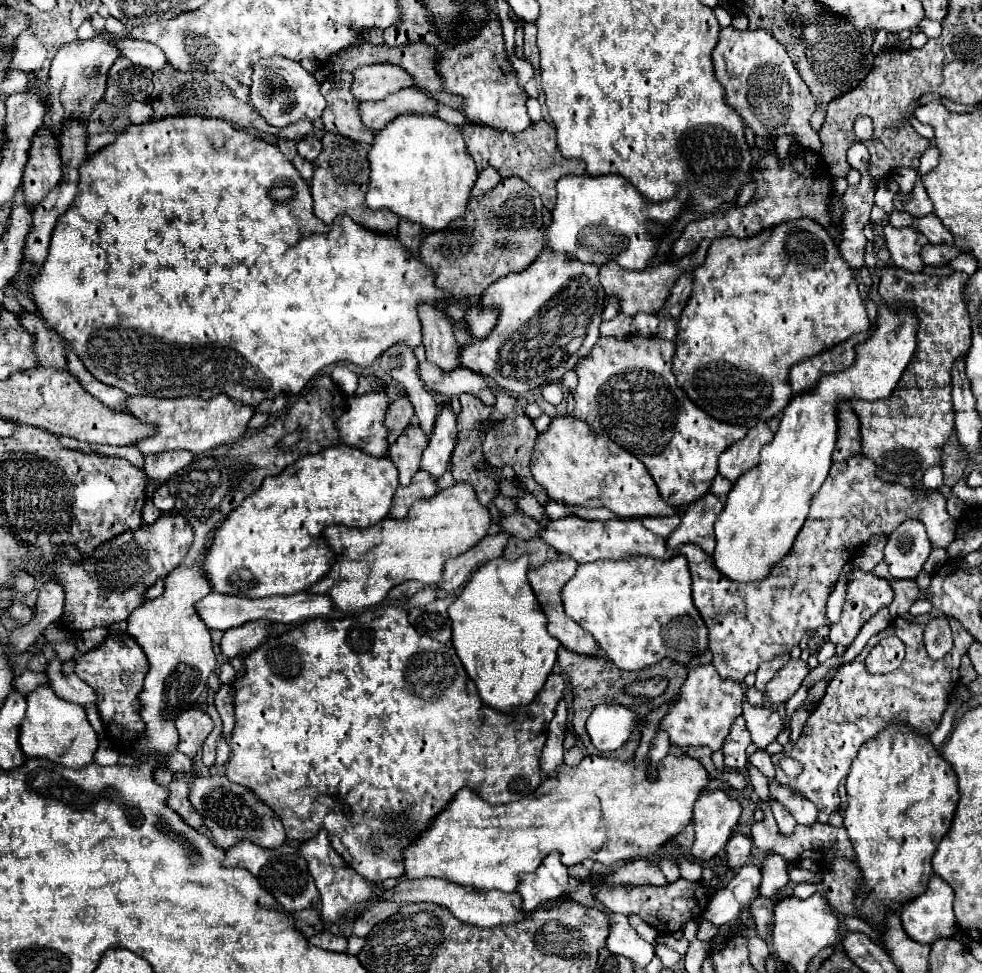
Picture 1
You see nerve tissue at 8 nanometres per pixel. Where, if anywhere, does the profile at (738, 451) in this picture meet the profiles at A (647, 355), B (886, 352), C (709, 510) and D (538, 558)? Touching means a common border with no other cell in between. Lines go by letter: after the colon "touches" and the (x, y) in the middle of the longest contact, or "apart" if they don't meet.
A: touches (726, 448)
B: touches (759, 459)
C: apart
D: apart

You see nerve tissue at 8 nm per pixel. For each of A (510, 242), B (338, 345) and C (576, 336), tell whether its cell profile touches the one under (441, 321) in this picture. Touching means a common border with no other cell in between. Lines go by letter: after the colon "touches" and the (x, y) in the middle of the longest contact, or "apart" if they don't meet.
A: touches (449, 317)
B: touches (419, 317)
C: touches (459, 357)

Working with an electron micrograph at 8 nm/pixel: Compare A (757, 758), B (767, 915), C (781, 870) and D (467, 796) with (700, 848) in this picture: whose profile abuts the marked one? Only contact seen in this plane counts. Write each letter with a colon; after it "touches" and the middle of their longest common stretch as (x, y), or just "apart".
A: apart
B: apart
C: apart
D: touches (695, 802)

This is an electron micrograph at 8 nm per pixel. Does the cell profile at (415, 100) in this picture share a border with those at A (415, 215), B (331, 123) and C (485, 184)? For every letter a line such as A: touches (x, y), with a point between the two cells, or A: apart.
A: touches (406, 114)
B: touches (363, 121)
C: apart

